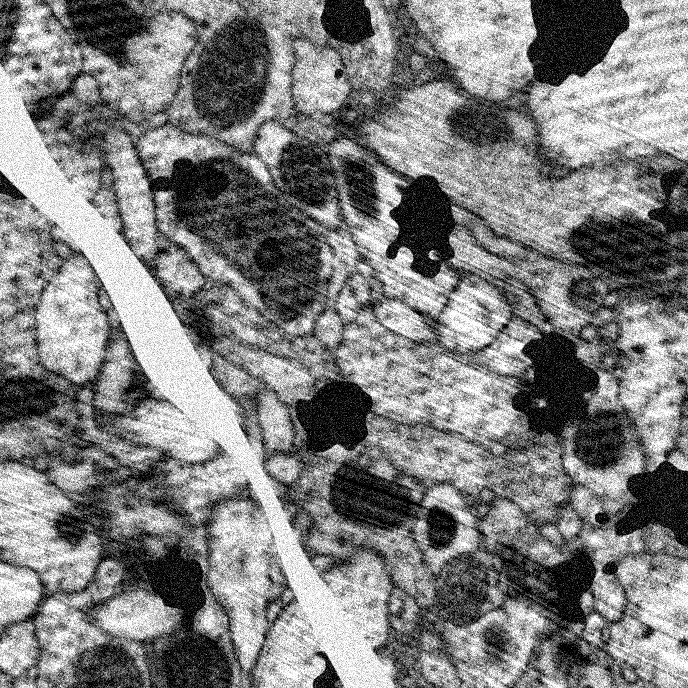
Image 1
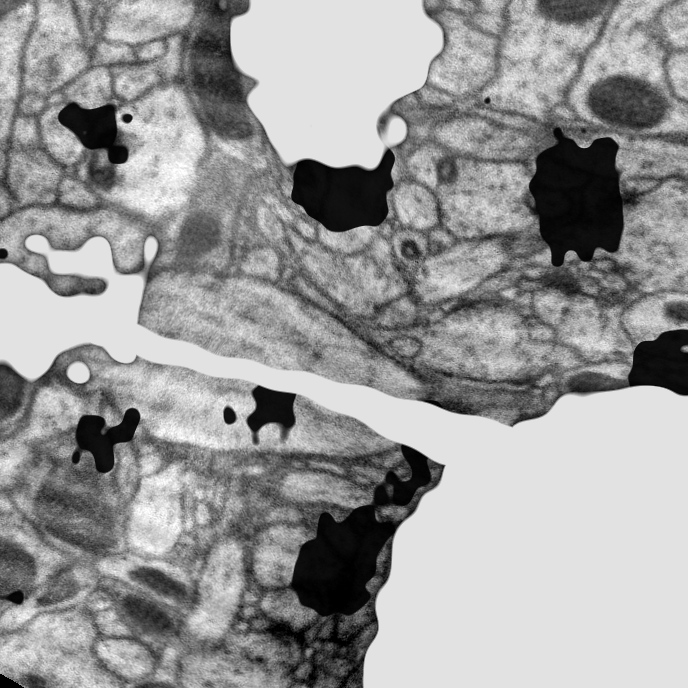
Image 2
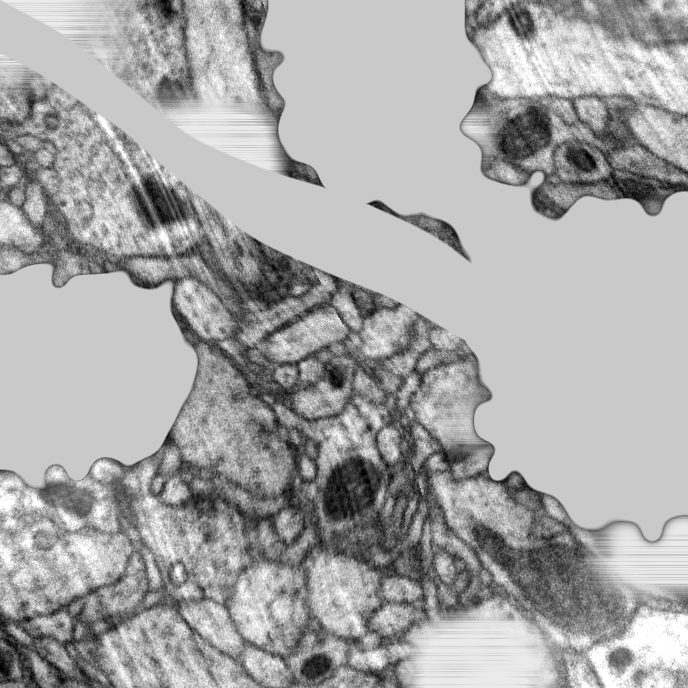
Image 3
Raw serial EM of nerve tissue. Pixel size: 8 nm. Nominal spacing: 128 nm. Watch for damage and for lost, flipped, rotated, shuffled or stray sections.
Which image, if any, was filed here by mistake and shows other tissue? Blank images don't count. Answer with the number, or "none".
1

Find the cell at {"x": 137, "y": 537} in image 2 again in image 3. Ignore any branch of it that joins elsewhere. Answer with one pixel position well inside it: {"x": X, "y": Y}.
{"x": 203, "y": 312}

